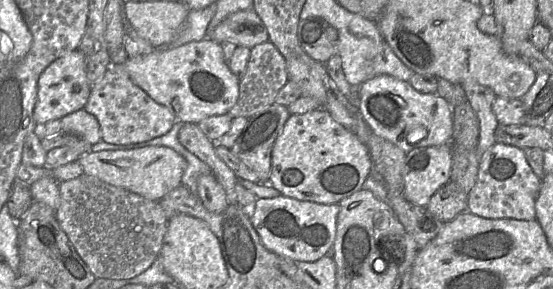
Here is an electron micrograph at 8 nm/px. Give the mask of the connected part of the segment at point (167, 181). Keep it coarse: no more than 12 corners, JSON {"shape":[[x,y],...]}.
{"shape":[[172,148],[91,151],[95,176],[159,201],[181,185],[186,160]]}

